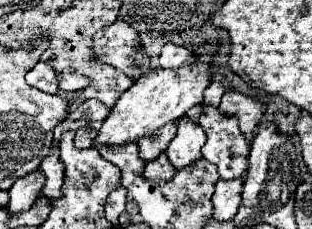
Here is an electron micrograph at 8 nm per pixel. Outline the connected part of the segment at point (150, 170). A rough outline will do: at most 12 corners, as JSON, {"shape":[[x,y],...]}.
{"shape":[[166,155],[146,163],[142,177],[168,181],[176,169]]}

